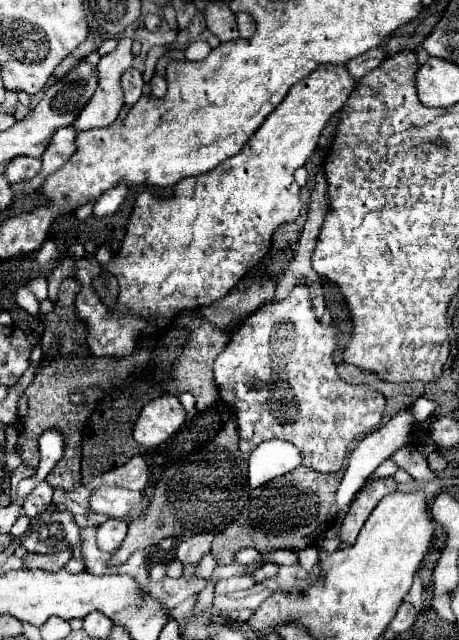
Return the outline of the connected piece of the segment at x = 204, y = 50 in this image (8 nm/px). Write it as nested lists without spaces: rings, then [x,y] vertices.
[[[196,41],[196,43],[192,43],[192,45],[186,47],[184,55],[186,55],[188,61],[196,61],[196,59],[204,59],[210,53],[210,49],[212,47],[206,41]]]

